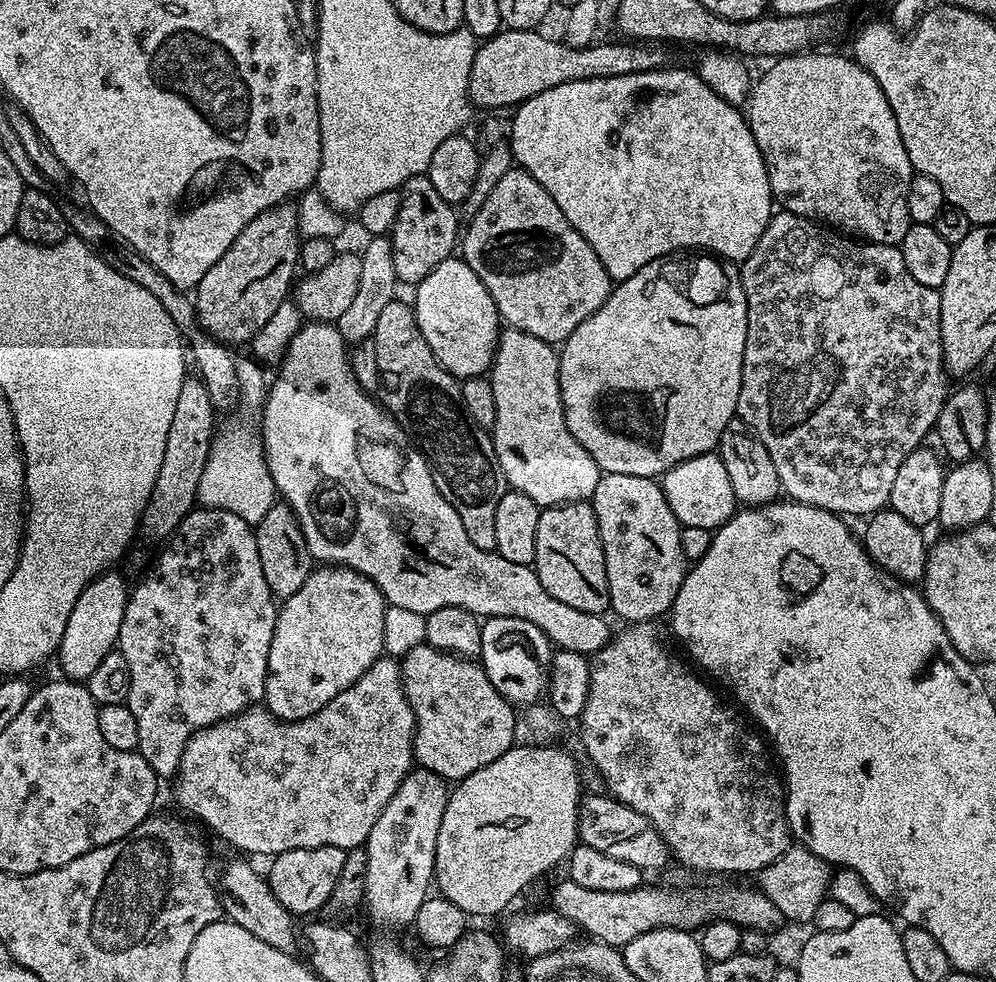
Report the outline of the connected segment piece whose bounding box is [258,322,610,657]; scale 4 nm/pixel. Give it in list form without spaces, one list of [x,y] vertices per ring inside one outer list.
[[[305,323],[300,331],[294,334],[288,352],[285,353],[283,360],[278,365],[278,371],[280,373],[277,374],[276,381],[273,384],[271,381],[264,397],[262,405],[264,417],[260,420],[258,432],[262,437],[264,457],[268,463],[270,474],[274,478],[276,491],[297,516],[313,561],[324,566],[340,564],[343,568],[353,568],[358,574],[362,574],[376,583],[388,604],[403,606],[406,610],[414,610],[414,614],[428,616],[434,610],[440,610],[442,606],[458,606],[462,610],[470,610],[475,616],[481,618],[489,616],[526,618],[526,622],[534,622],[534,626],[538,626],[538,630],[542,630],[542,634],[546,634],[557,649],[577,652],[578,655],[586,657],[591,657],[598,650],[602,650],[602,646],[608,644],[610,631],[608,632],[608,624],[604,621],[605,617],[601,613],[574,610],[574,606],[566,606],[566,602],[558,602],[558,598],[554,598],[544,589],[533,565],[509,562],[508,559],[499,556],[496,551],[478,550],[478,546],[474,546],[474,542],[470,542],[470,537],[466,534],[466,526],[462,526],[462,518],[458,518],[458,510],[454,510],[454,506],[450,506],[450,502],[446,502],[446,498],[442,498],[438,486],[434,486],[432,468],[424,453],[420,451],[399,422],[388,413],[388,409],[384,407],[383,403],[376,401],[375,404],[372,401],[373,397],[365,392],[364,387],[356,381],[356,374],[352,371],[349,349],[335,323]]]

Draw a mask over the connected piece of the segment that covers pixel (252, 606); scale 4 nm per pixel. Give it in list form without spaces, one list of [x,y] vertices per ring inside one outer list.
[[[197,506],[192,513],[177,526],[175,532],[163,541],[164,549],[156,556],[152,569],[140,580],[140,585],[131,589],[128,605],[122,618],[120,643],[118,651],[126,658],[130,665],[130,694],[127,706],[130,714],[134,714],[138,725],[138,751],[142,758],[154,769],[157,777],[175,777],[180,769],[180,759],[184,753],[184,743],[198,730],[217,724],[219,720],[229,720],[253,707],[257,702],[263,701],[266,674],[268,673],[268,659],[270,658],[270,642],[274,638],[276,625],[277,601],[274,599],[269,586],[266,584],[265,575],[262,574],[261,559],[258,558],[258,543],[255,542],[253,525],[247,524],[238,514],[230,514],[230,510],[218,510]]]

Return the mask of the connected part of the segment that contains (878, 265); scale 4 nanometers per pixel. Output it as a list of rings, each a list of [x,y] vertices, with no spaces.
[[[777,211],[766,226],[758,246],[739,265],[740,281],[746,294],[748,321],[746,322],[746,350],[742,354],[742,386],[738,394],[736,416],[746,422],[748,431],[753,432],[766,445],[767,452],[778,470],[783,495],[800,504],[818,506],[834,512],[841,518],[861,516],[867,518],[888,504],[890,489],[898,475],[898,466],[914,449],[921,447],[924,440],[935,429],[938,414],[949,394],[949,373],[944,366],[944,351],[940,337],[940,293],[930,286],[922,286],[906,270],[906,258],[902,258],[899,247],[894,244],[873,244],[849,238],[836,230],[829,230],[817,221],[792,212]]]

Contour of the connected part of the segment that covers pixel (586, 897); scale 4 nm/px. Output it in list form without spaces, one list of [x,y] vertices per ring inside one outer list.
[[[567,878],[561,880],[561,884],[556,884],[552,888],[551,911],[562,914],[562,918],[570,921],[579,931],[581,928],[585,937],[621,950],[630,942],[634,942],[634,938],[638,938],[638,934],[643,932],[655,928],[696,930],[713,918],[729,920],[740,925],[741,929],[753,928],[769,934],[775,934],[780,924],[785,923],[784,915],[780,913],[778,906],[774,906],[774,902],[770,902],[770,898],[766,898],[766,894],[756,886],[728,888],[717,896],[700,897],[647,886],[621,892],[586,890],[586,886],[578,886],[578,882]]]

